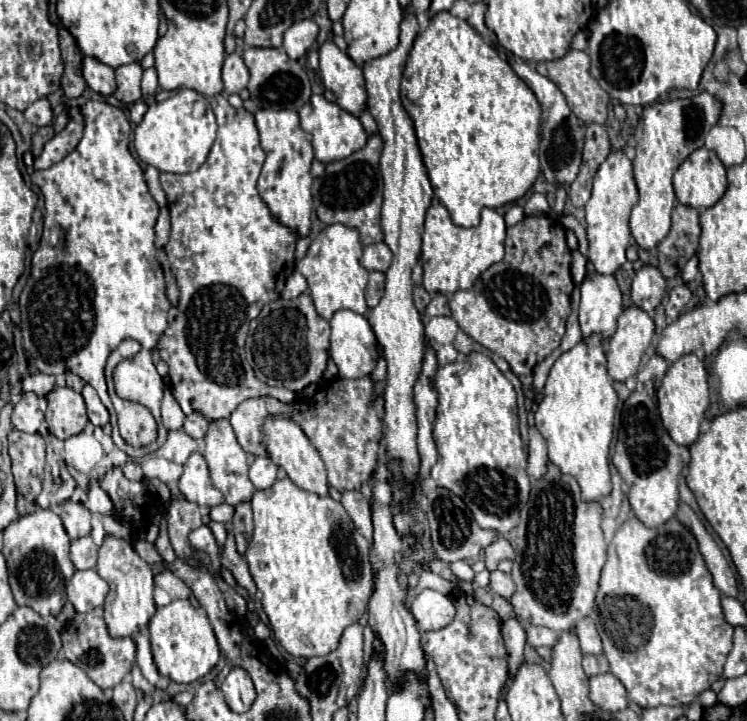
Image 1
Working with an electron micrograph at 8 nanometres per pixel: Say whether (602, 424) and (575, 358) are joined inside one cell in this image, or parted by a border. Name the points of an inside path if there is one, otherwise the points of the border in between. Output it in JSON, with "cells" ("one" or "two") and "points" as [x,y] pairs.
{"cells":"one","points":[[585,391]]}

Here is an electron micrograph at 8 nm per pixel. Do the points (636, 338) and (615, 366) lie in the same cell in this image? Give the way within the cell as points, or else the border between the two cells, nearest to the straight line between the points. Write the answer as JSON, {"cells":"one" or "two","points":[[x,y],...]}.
{"cells":"one","points":[[624,352]]}

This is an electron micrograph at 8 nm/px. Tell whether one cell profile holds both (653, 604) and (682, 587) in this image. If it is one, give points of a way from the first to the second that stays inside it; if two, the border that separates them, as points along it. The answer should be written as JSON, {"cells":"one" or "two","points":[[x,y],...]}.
{"cells":"one","points":[[670,600]]}

